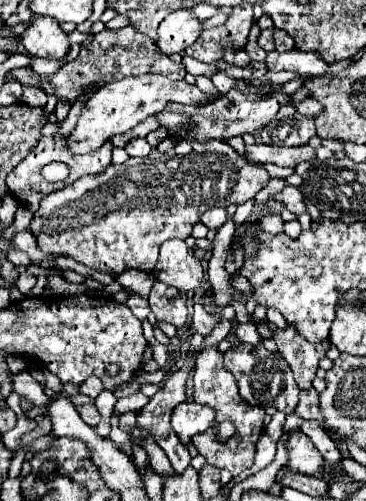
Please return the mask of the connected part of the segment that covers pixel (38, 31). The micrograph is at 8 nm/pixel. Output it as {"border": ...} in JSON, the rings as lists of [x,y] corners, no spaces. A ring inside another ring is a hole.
{"border":[[[36,16],[34,24],[22,34],[20,42],[32,56],[46,60],[64,60],[70,50],[68,34],[62,32],[58,22],[50,16]]]}

